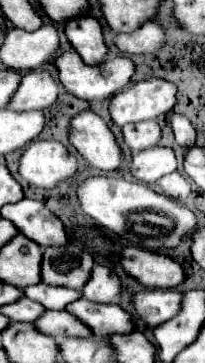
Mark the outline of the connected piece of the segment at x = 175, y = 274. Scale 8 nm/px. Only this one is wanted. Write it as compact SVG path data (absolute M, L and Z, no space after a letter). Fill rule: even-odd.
M123 246L119 252L121 268L145 288L175 288L183 282L183 268L169 256L143 250L141 246Z

